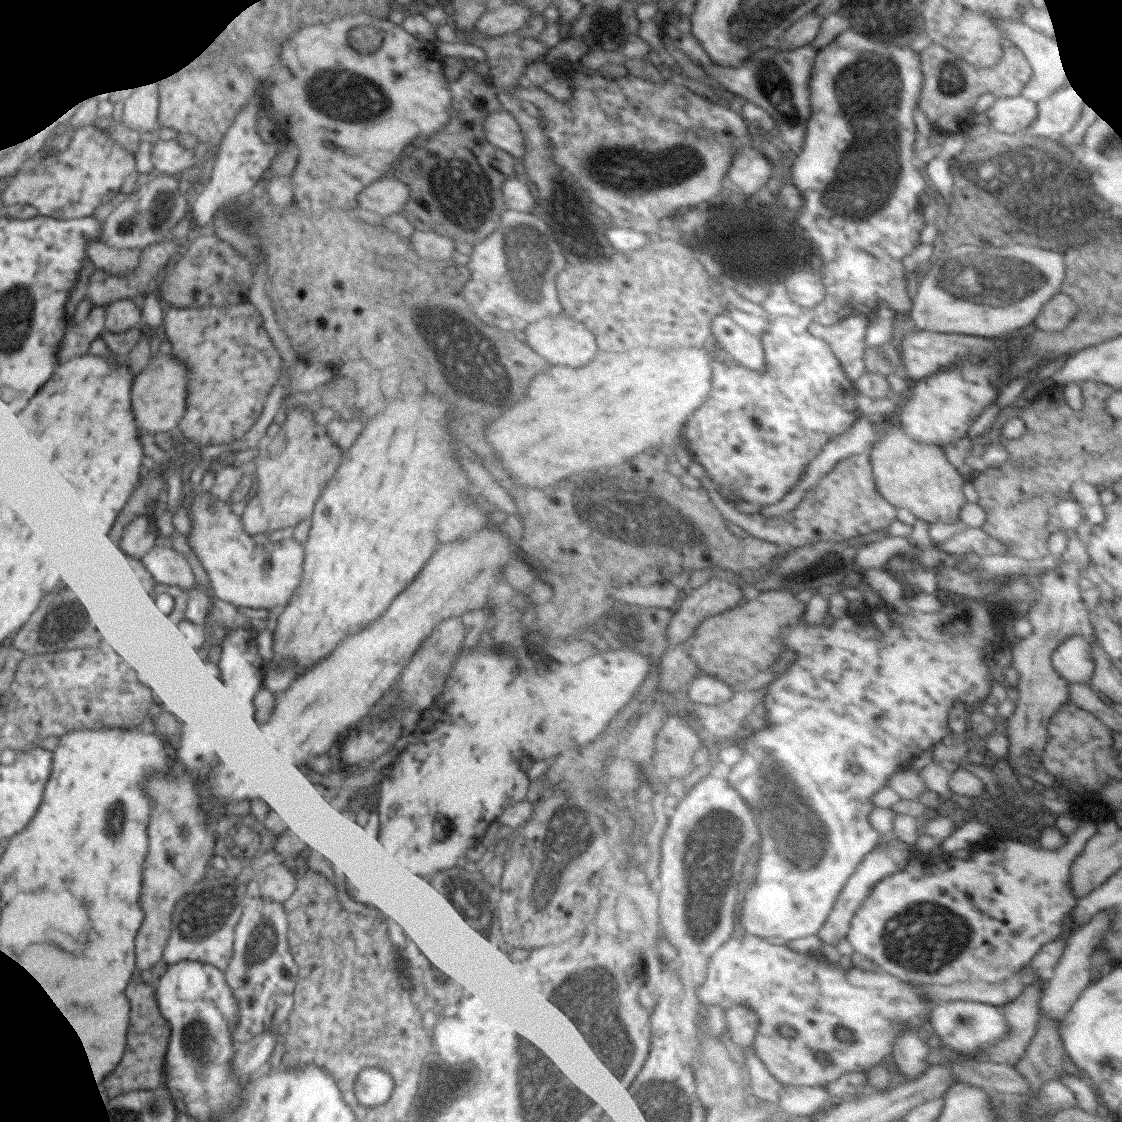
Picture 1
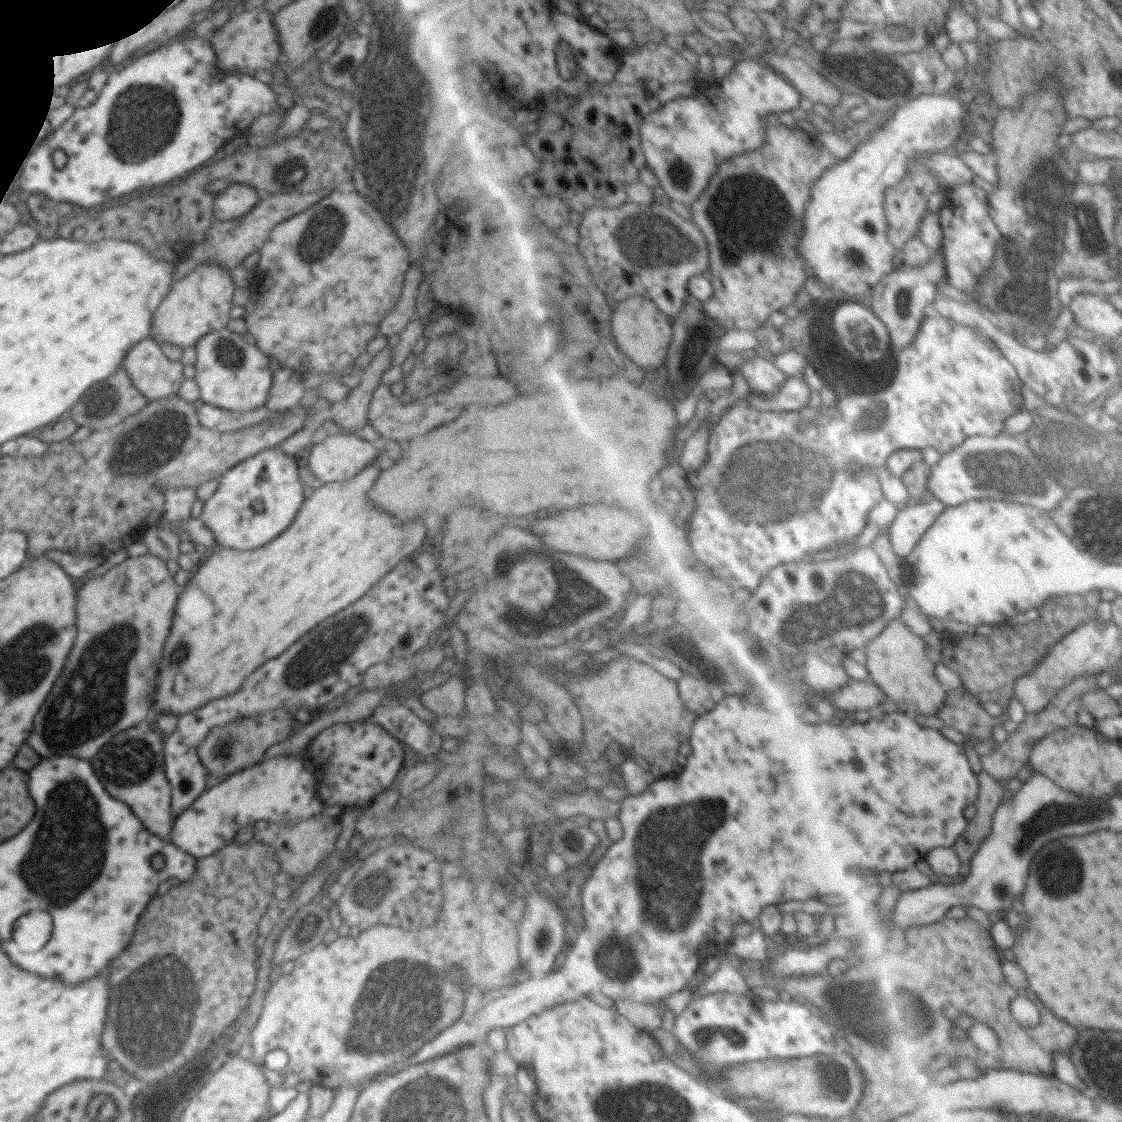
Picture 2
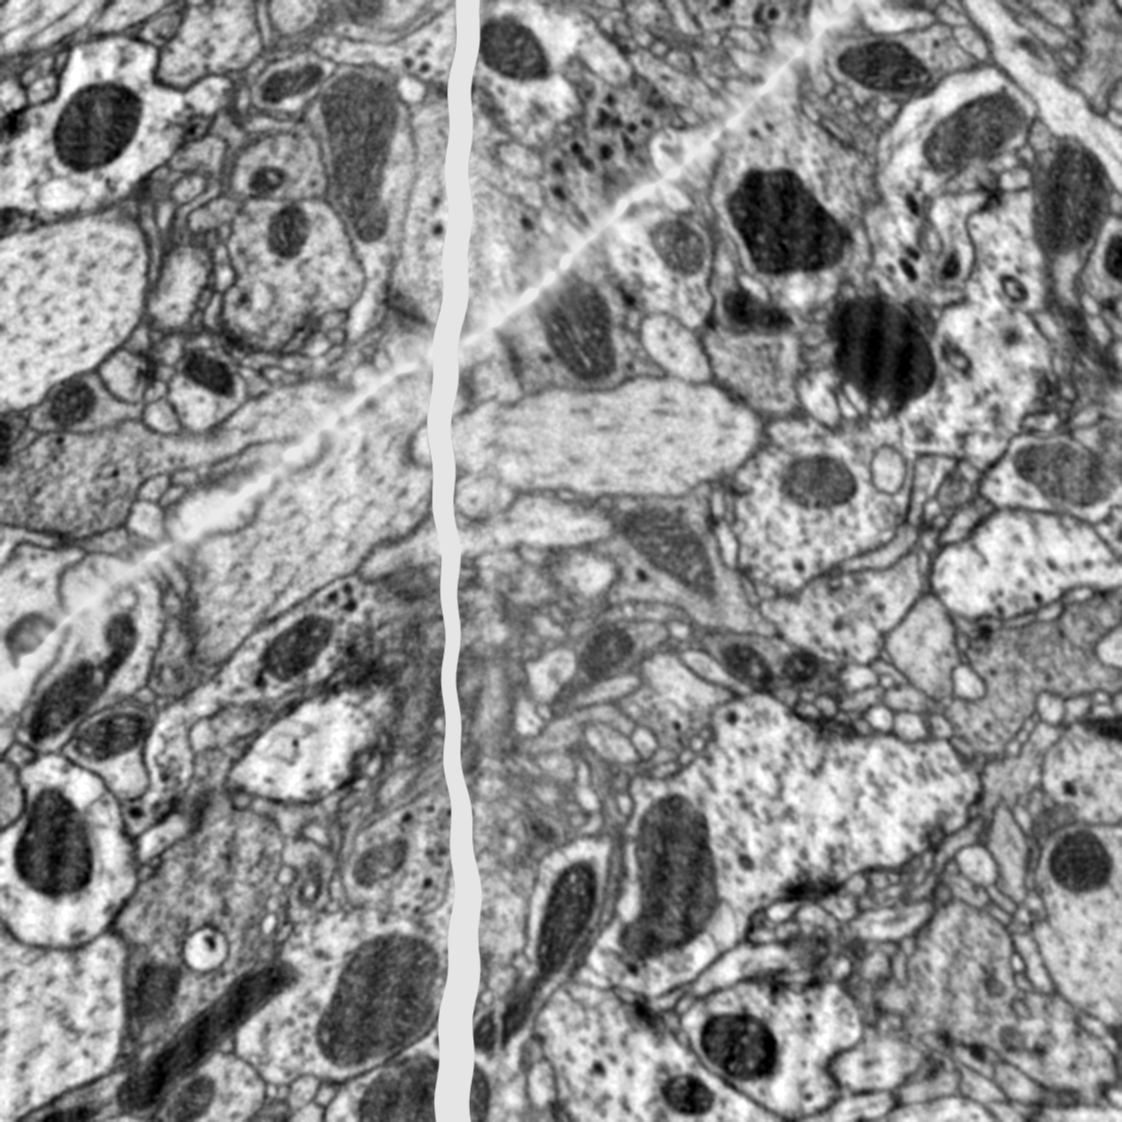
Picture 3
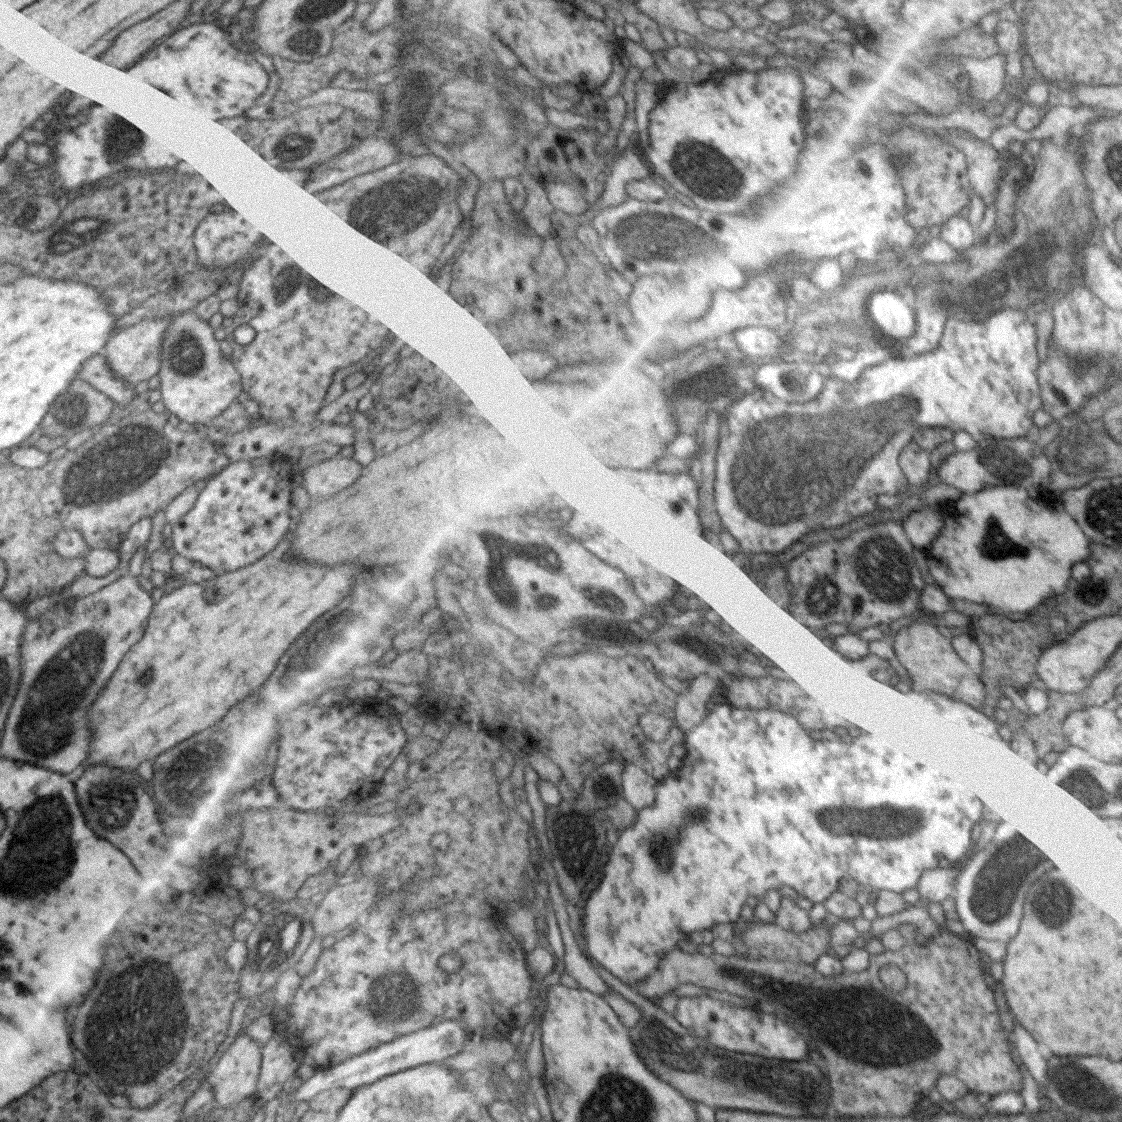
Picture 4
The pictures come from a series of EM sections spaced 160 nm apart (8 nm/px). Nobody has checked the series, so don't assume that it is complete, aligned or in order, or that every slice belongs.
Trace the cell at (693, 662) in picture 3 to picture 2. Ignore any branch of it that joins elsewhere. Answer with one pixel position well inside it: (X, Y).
(702, 697)

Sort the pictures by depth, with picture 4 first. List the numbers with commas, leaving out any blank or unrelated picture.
4, 2, 3, 1

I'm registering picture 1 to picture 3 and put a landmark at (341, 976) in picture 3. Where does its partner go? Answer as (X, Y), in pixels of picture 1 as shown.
(519, 1048)

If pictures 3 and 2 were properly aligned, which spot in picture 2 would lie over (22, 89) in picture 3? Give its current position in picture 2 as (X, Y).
(63, 91)

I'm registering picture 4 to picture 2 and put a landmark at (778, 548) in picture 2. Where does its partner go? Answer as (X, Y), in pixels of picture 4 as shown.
(802, 532)

